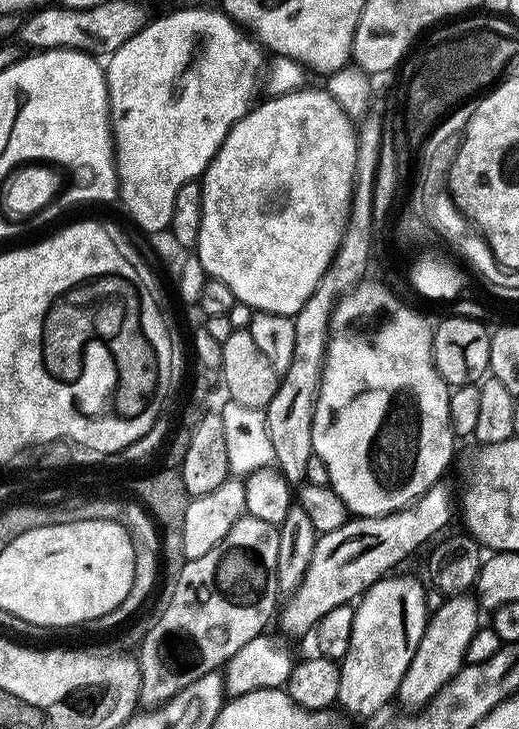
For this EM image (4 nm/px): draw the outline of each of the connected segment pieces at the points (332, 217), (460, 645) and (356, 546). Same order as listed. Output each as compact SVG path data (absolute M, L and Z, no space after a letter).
M297 90L286 93L284 96L274 96L265 99L265 104L257 103L247 112L237 124L232 125L228 136L217 150L216 156L208 163L208 168L202 177L202 230L198 234L198 242L194 249L195 255L200 257L205 273L213 280L226 282L236 296L237 301L250 306L257 312L273 312L283 316L295 317L298 310L314 294L322 274L330 266L344 232L348 229L348 217L352 213L352 185L356 182L356 134L353 117L347 116L334 102L334 98L327 90L320 92L306 92Z
M452 594L442 602L428 618L428 625L422 634L422 642L418 650L414 650L414 658L406 670L400 683L398 700L404 704L420 706L429 700L437 690L458 674L466 661L466 646L470 646L470 638L482 627L482 609L477 597L472 594Z
M438 486L431 488L424 496L419 496L413 504L409 504L407 508L397 512L391 512L385 516L349 518L338 530L323 533L316 541L314 554L310 558L303 578L300 579L300 584L285 599L288 600L285 604L283 601L282 607L279 609L278 620L280 618L281 626L292 636L300 636L303 632L311 633L319 620L326 614L330 614L330 610L334 610L334 606L352 604L357 598L363 596L370 586L383 580L393 570L399 569L396 567L407 556L414 555L424 543L427 545L429 542L435 541L445 531L443 528L447 526L448 519L452 516L448 506L448 496L441 490L442 488Z

